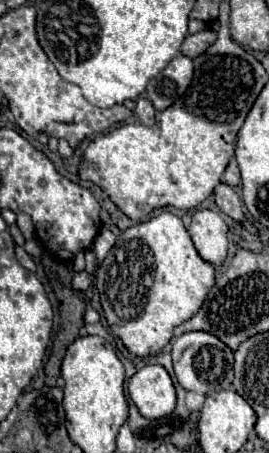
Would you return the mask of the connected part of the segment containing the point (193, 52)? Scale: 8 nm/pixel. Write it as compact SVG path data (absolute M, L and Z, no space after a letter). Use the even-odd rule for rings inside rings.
M201 30L197 34L189 34L181 46L181 52L189 58L197 58L215 42L215 38L217 38L217 34L213 30Z

